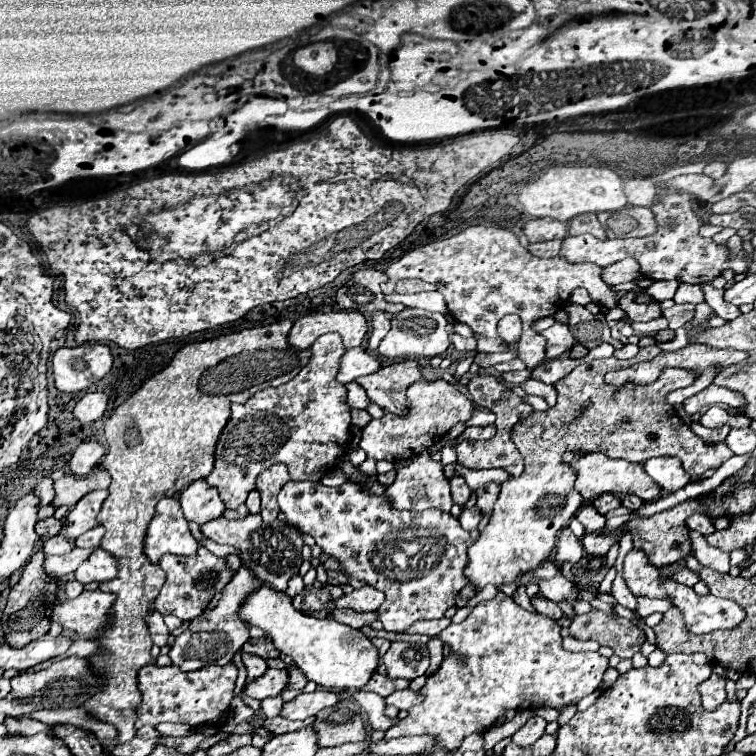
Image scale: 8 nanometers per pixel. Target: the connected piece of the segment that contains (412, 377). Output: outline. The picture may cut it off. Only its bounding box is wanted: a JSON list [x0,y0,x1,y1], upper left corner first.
[357,361,423,417]

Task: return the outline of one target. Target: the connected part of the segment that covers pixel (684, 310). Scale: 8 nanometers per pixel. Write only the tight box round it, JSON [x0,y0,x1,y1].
[663,305,695,329]

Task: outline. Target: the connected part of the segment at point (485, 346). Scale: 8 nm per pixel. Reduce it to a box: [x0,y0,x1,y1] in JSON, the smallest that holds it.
[433,225,617,369]

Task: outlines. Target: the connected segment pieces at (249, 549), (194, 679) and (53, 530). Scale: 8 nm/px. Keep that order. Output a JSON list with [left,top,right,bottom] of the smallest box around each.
[[201,515,303,591],[137,663,237,727],[35,517,61,539]]

